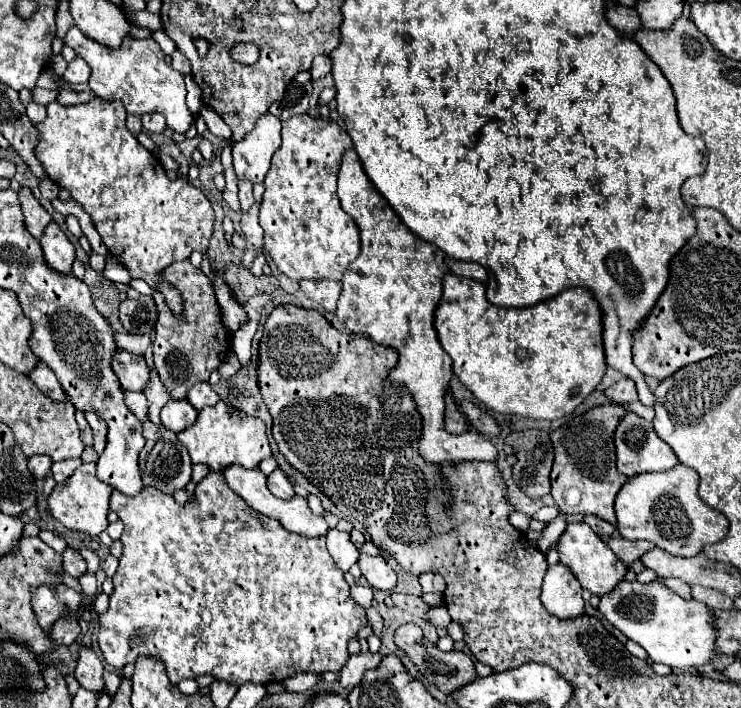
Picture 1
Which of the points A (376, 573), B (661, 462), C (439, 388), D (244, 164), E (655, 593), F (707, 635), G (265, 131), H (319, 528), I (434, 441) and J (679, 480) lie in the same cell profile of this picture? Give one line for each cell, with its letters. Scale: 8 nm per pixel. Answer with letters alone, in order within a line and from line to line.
A
B
C I
D G
E F
H
J

